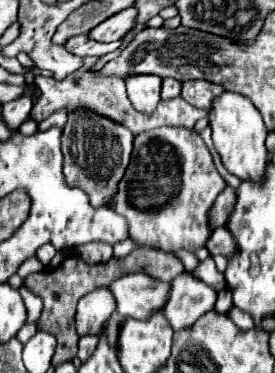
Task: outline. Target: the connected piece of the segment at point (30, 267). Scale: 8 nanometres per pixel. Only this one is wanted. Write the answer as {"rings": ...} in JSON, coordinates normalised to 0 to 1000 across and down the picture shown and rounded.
{"rings":[[[113,689],[113,694],[91,694],[91,700],[76,705],[62,737],[69,737],[76,748],[91,748],[98,737],[113,737],[113,732],[142,732],[142,727],[156,727],[156,705],[149,705],[135,689]]]}

